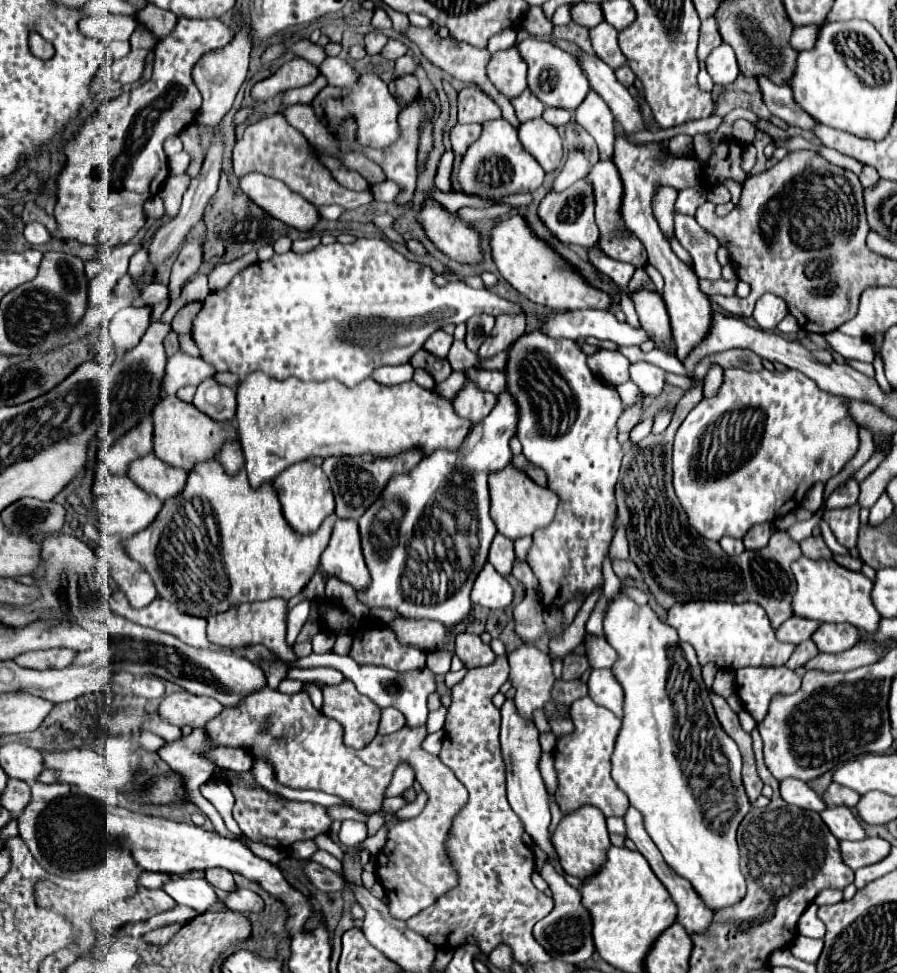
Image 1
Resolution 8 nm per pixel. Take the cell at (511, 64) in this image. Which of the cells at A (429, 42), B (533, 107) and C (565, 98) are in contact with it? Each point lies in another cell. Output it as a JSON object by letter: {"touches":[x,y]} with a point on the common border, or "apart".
{"A":{"touches":[493,83]},"B":{"touches":[520,94]},"C":{"touches":[526,65]}}

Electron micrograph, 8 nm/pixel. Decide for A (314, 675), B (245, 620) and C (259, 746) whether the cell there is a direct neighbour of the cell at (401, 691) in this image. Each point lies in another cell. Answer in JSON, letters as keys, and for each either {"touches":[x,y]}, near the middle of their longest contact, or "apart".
{"A":{"touches":[321,666]},"B":{"touches":[301,657]},"C":{"touches":[414,726]}}

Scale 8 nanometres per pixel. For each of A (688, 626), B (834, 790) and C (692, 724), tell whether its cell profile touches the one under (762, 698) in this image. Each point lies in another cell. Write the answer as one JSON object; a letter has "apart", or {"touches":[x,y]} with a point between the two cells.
{"A":{"touches":[760,666]},"B":"apart","C":"apart"}

